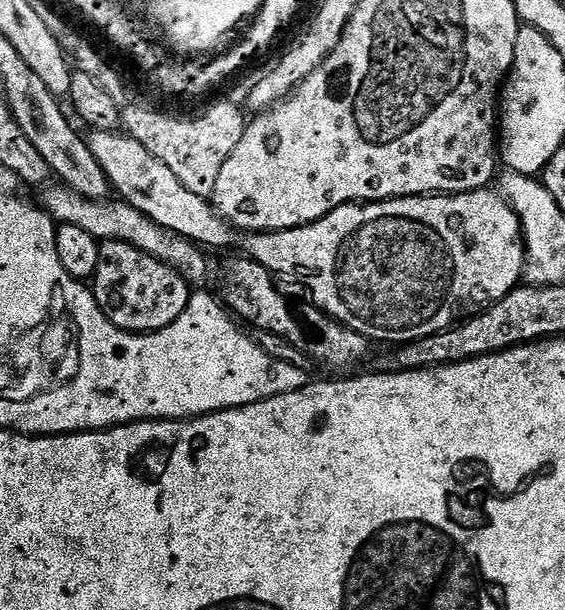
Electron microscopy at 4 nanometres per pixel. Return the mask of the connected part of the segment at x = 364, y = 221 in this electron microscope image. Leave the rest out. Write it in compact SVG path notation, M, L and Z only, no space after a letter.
M105 130L94 131L86 138L89 151L93 151L93 159L97 159L97 163L101 163L101 167L105 171L110 188L115 189L120 198L126 201L128 205L137 207L137 211L141 211L145 215L149 215L149 219L153 219L153 223L157 223L161 227L165 227L169 231L173 231L177 235L187 238L188 241L195 242L200 247L211 249L227 249L230 245L236 245L239 249L244 249L246 256L250 260L261 263L272 275L283 277L296 277L305 288L311 292L314 308L322 309L329 317L334 317L336 321L340 321L343 325L347 325L353 331L357 331L362 337L375 341L392 341L392 346L398 347L406 345L409 341L420 341L426 337L431 337L434 333L444 333L447 329L452 328L456 324L459 312L463 309L466 301L476 301L479 307L486 306L488 303L499 301L505 295L509 295L515 289L520 288L521 282L525 277L527 267L527 242L523 238L523 224L519 222L519 216L511 210L511 205L506 197L498 192L494 193L494 188L488 187L478 189L472 193L449 193L446 195L432 195L429 197L394 197L388 201L368 201L366 203L352 203L342 205L334 209L329 215L325 215L320 221L314 221L308 225L302 225L296 229L278 229L272 233L247 233L244 235L234 225L230 225L224 217L219 214L219 210L206 197L198 197L193 195L189 188L173 175L173 171L169 169L151 155L137 141L137 139L128 136L126 132L116 131L107 132Z

